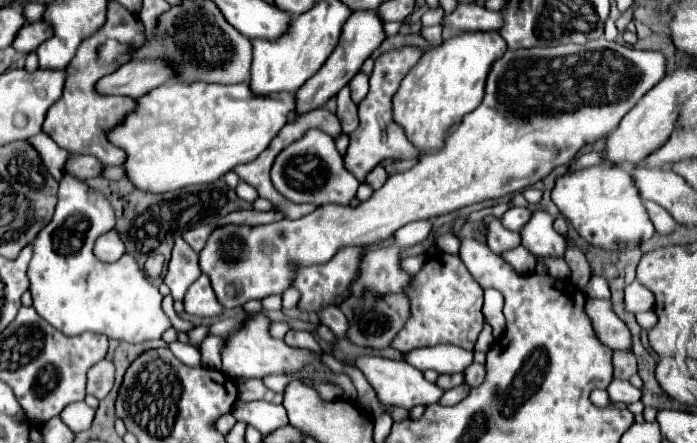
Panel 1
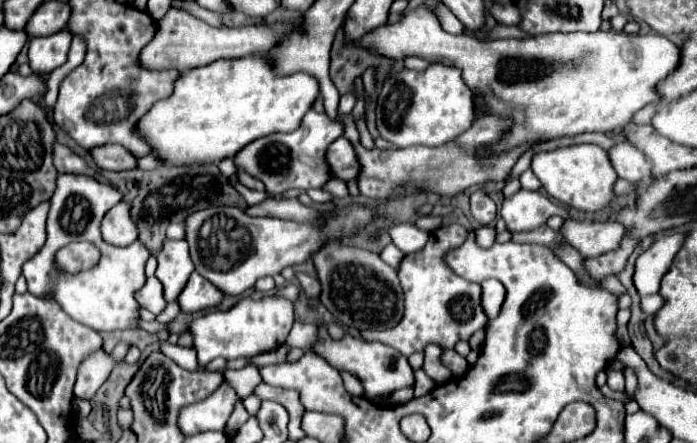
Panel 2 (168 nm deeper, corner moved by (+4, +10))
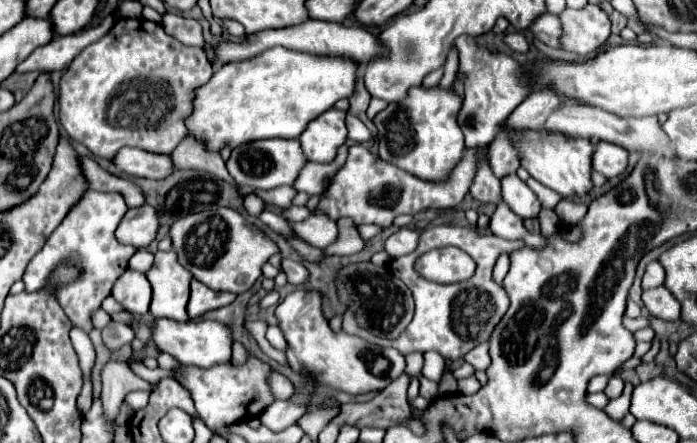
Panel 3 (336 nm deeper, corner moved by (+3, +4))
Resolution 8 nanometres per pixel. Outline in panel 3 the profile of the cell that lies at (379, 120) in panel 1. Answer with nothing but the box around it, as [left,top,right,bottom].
[292,144,349,196]

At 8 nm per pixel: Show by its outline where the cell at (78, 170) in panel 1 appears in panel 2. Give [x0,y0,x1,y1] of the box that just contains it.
[89,144,137,170]

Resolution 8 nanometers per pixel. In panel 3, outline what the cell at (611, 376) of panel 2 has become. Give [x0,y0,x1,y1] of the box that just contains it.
[604,376,624,400]

